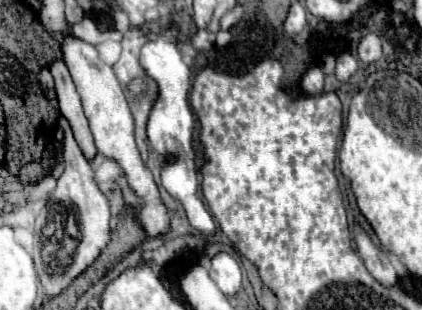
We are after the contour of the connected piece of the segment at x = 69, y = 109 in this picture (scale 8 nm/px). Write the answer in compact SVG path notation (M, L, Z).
M58 60L58 62L54 62L50 66L50 72L54 76L54 88L56 88L60 112L70 122L72 134L74 134L74 138L76 138L82 154L84 154L84 158L92 160L98 154L98 150L94 146L94 138L92 138L92 132L88 128L88 120L84 116L80 96L78 96L78 92L74 88L74 82L70 80L68 68L64 66L62 60Z

